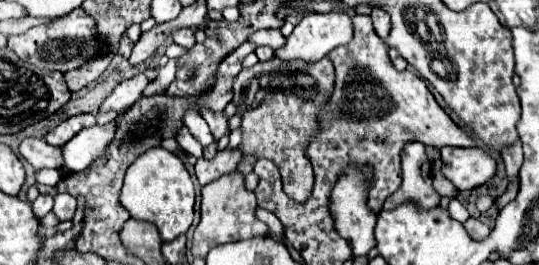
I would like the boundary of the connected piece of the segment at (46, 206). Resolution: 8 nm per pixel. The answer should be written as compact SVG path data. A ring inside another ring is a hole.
M38 195L34 201L32 201L32 211L36 213L36 217L44 217L46 213L50 213L54 207L54 199L50 195Z

